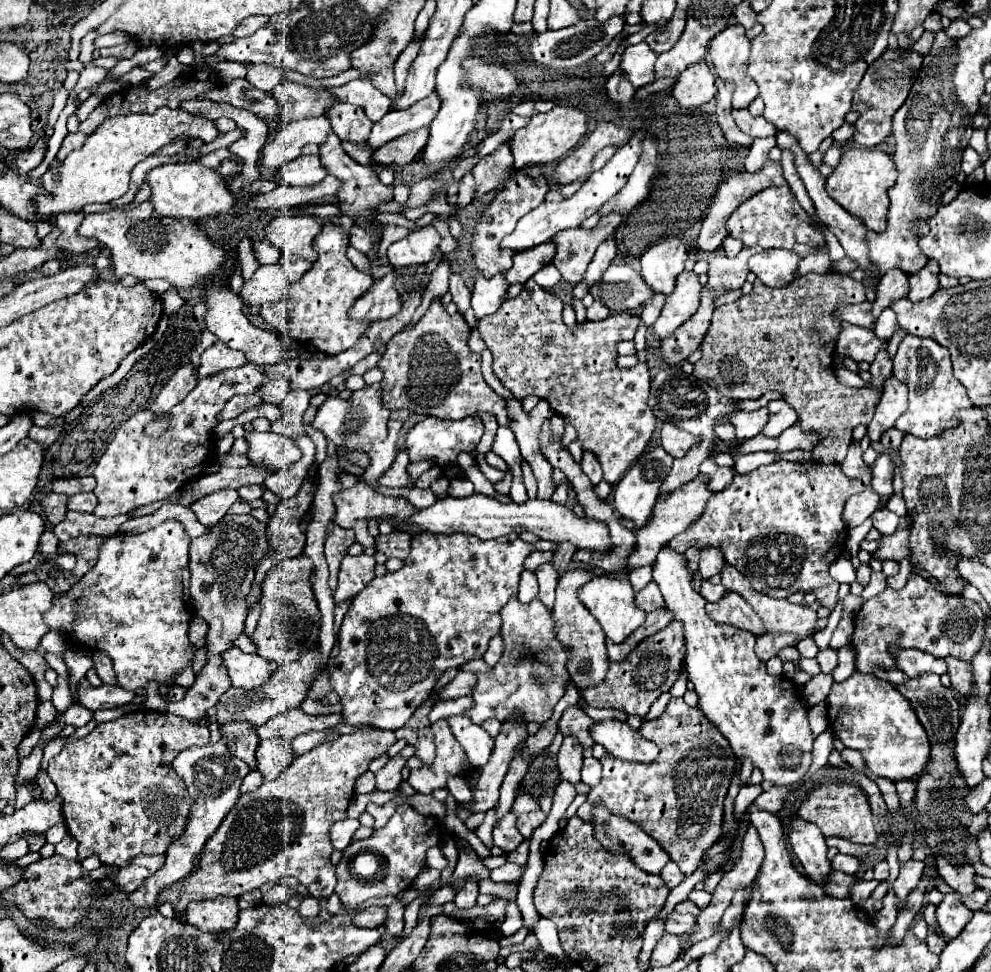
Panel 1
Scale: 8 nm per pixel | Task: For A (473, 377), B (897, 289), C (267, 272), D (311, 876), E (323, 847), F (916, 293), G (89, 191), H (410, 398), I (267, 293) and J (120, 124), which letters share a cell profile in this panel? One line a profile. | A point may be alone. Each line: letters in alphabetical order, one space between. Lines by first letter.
A H
B
C I
D E
F
G J

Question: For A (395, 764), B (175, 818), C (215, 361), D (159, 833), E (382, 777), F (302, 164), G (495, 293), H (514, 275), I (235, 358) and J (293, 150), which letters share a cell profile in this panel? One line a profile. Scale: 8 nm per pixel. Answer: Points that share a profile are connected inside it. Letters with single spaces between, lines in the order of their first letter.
A E
B D
C I
F
G
H
J

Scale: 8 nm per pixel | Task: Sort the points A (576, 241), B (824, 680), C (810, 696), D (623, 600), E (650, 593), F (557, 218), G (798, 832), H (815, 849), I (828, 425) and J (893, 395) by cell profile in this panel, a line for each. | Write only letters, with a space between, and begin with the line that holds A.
A
B C
D
E
F
G H
I
J

